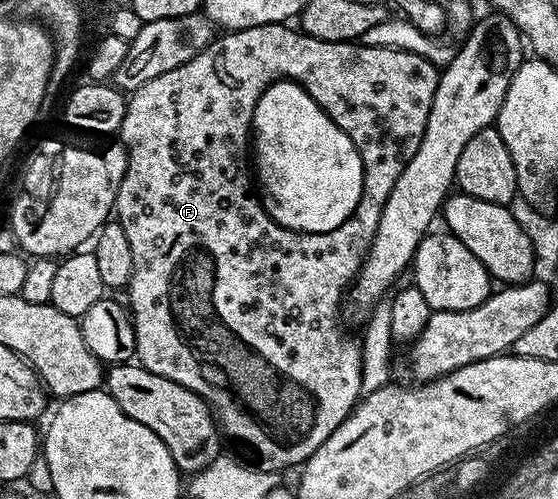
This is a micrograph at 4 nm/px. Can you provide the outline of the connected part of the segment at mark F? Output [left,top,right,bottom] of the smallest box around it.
[104,21,432,473]

